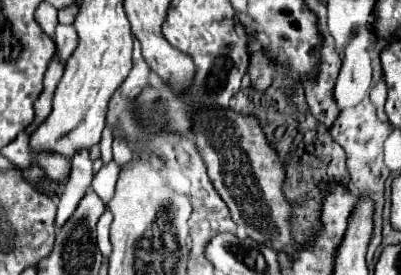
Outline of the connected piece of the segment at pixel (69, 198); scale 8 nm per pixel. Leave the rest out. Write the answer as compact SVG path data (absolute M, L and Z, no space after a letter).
M79 149L79 153L71 157L71 163L73 163L71 177L63 189L63 195L57 207L57 217L55 217L57 227L61 227L69 219L69 215L75 211L77 203L87 193L93 179L93 161L89 157L89 149Z

